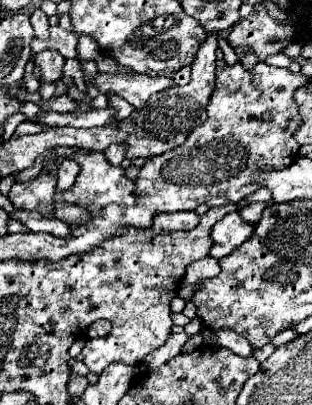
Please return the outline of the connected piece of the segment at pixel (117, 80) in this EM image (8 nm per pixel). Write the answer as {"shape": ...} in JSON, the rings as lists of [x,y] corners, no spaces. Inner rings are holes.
{"shape":[[[99,73],[95,77],[95,85],[101,93],[113,91],[129,101],[133,107],[141,109],[151,95],[169,89],[175,85],[171,77],[151,77],[151,75],[135,75],[135,73]]]}

